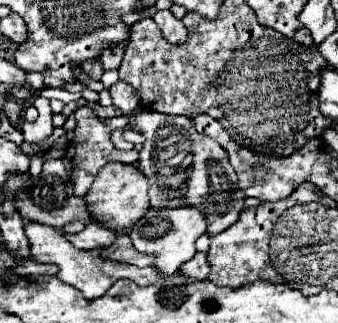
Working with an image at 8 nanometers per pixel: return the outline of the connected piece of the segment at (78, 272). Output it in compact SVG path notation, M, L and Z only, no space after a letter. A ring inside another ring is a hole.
M30 222L26 228L26 236L30 240L30 250L32 250L32 258L36 262L48 262L48 264L56 264L60 268L58 278L74 288L78 288L86 300L96 300L100 296L106 294L106 290L118 280L118 278L126 278L136 282L138 286L150 286L156 282L164 282L166 278L162 278L156 270L150 268L136 268L136 266L128 266L122 262L112 262L112 260L102 260L98 256L98 250L78 250L74 248L60 232L56 232L50 226L42 226L38 222Z

